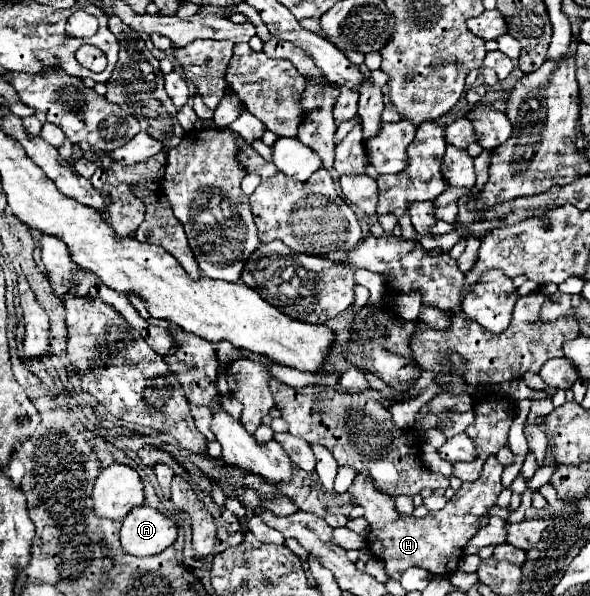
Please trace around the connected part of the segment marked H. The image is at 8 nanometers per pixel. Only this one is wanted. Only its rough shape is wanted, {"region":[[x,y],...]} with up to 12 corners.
{"region":[[490,456],[442,510],[402,516],[394,498],[356,474],[348,494],[366,510],[368,548],[400,580],[412,566],[458,568],[502,492]]}

